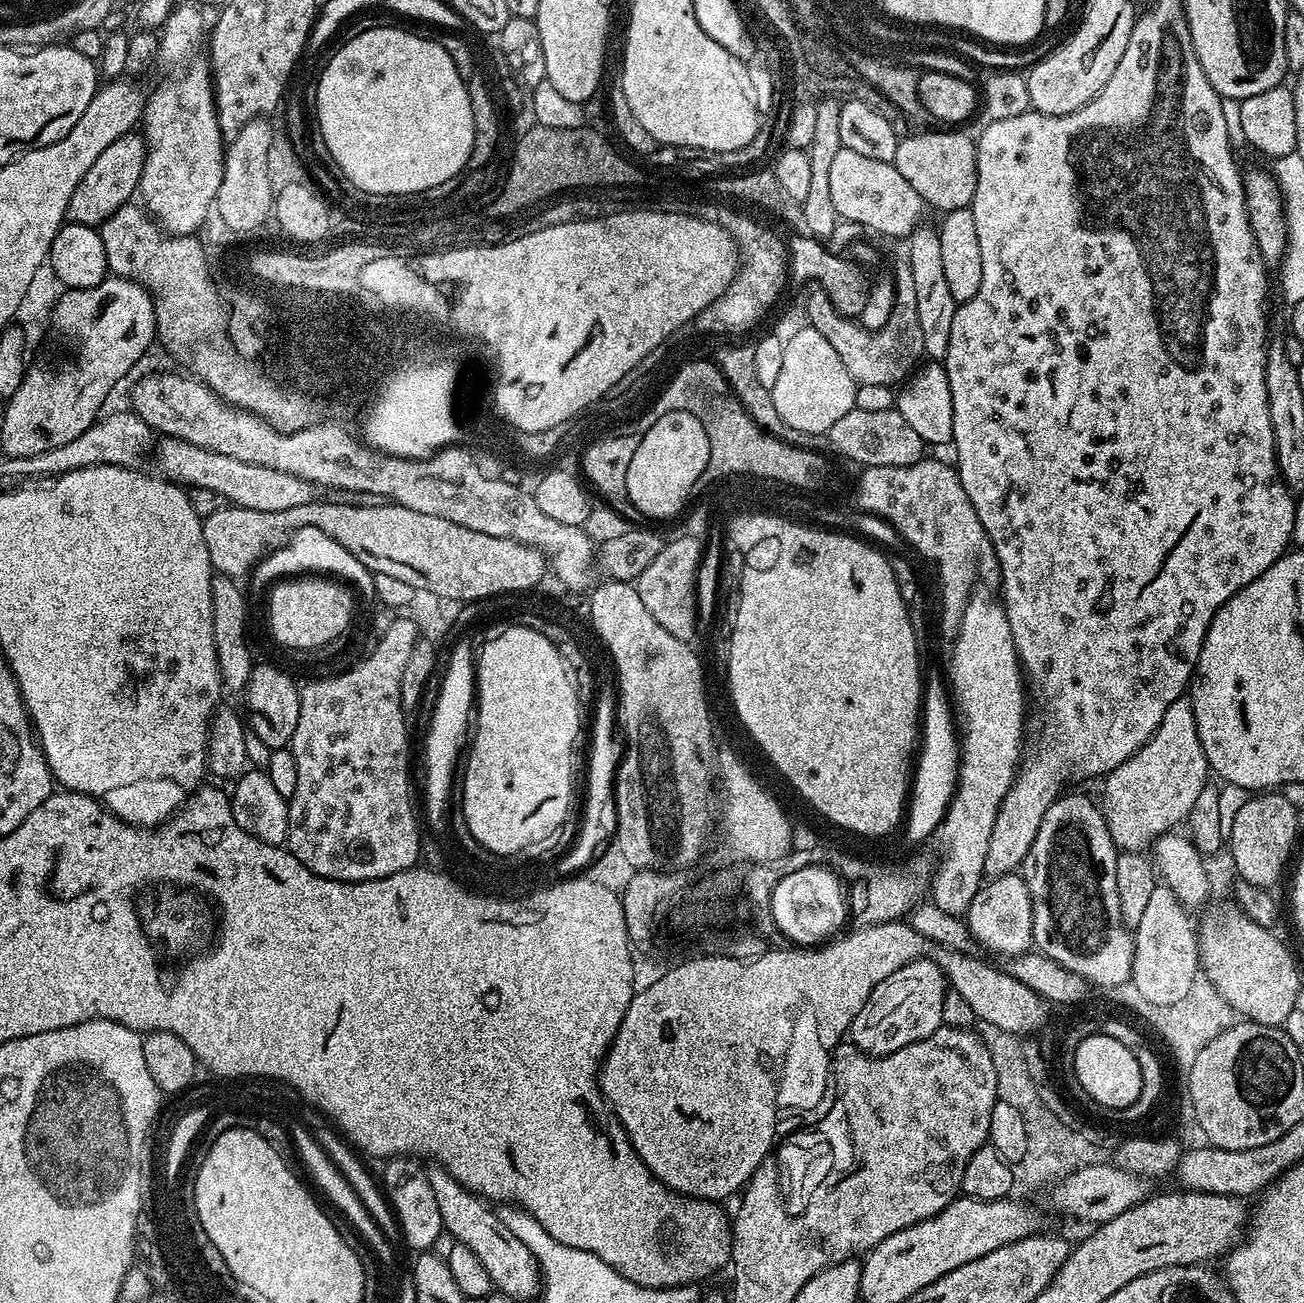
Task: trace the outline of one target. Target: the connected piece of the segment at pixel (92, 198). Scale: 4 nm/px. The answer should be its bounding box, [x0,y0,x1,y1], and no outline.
[67,130,147,226]

